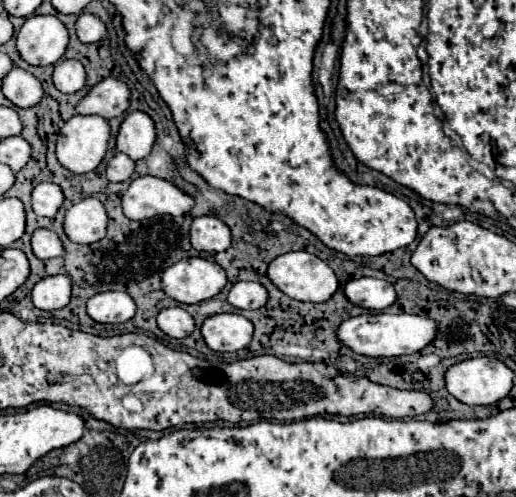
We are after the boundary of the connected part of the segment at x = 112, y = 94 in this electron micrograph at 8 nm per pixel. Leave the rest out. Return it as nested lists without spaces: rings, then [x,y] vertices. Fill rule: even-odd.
[[[107,76],[97,86],[93,86],[89,94],[79,102],[77,114],[97,114],[105,120],[111,120],[115,116],[121,116],[129,108],[129,102],[129,86],[115,76]]]

